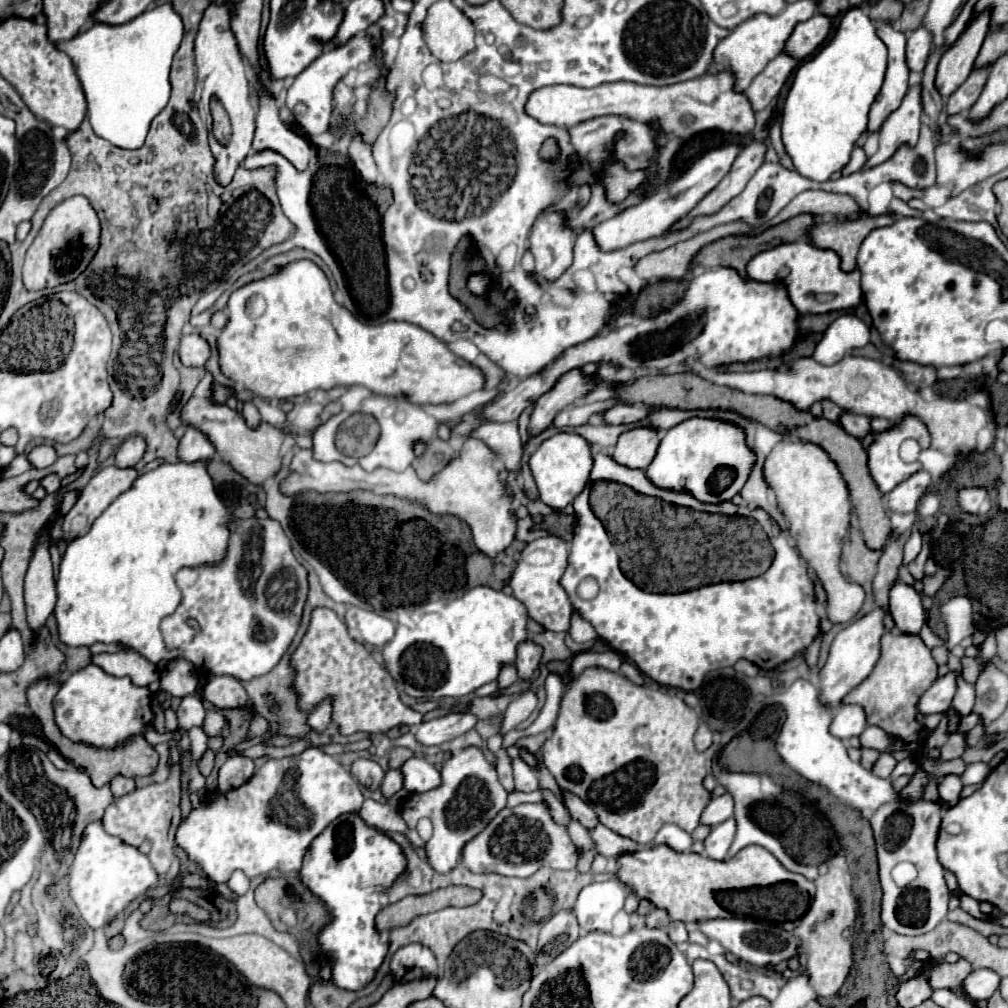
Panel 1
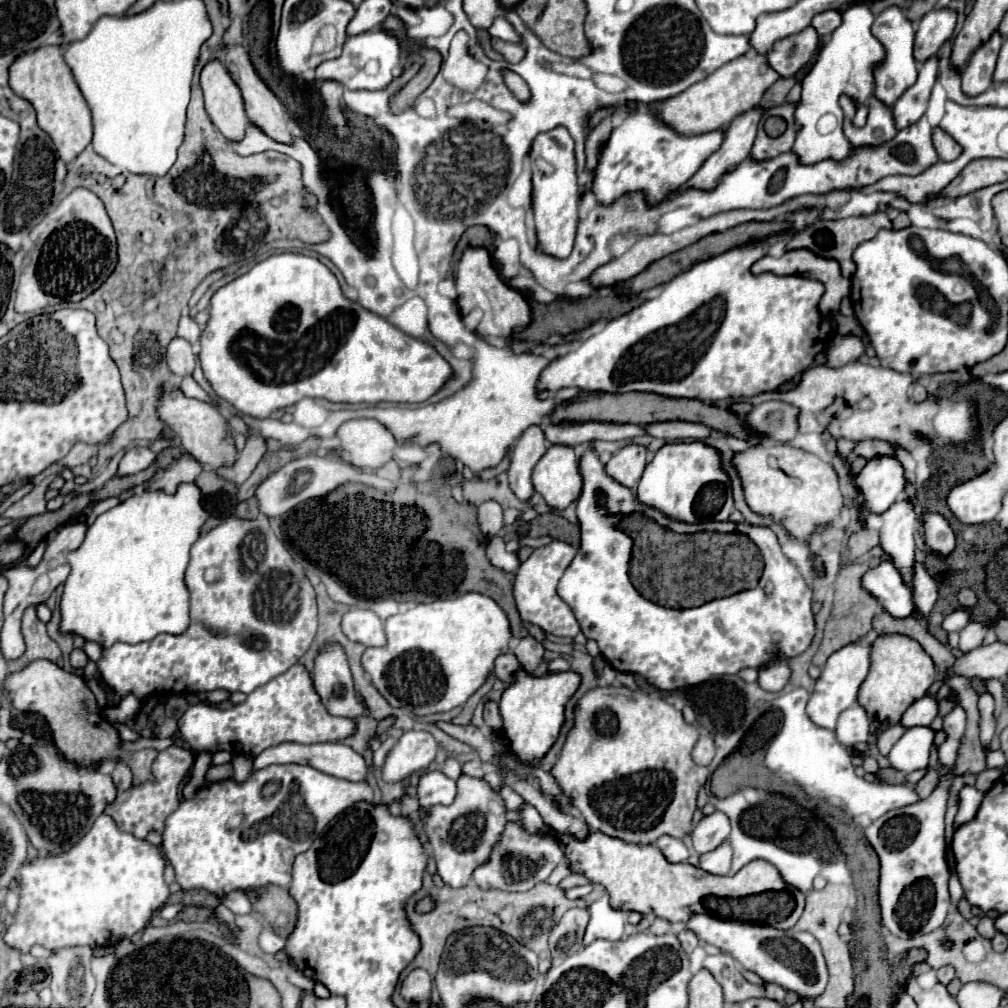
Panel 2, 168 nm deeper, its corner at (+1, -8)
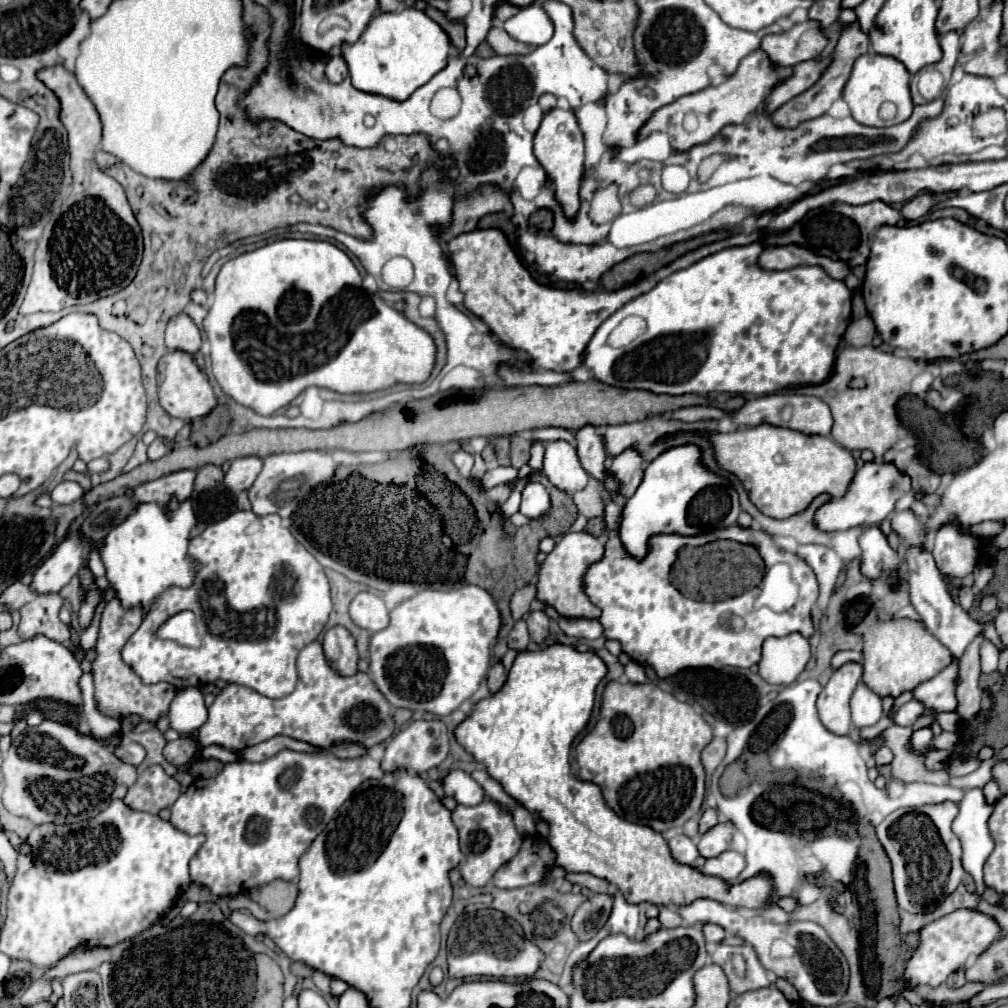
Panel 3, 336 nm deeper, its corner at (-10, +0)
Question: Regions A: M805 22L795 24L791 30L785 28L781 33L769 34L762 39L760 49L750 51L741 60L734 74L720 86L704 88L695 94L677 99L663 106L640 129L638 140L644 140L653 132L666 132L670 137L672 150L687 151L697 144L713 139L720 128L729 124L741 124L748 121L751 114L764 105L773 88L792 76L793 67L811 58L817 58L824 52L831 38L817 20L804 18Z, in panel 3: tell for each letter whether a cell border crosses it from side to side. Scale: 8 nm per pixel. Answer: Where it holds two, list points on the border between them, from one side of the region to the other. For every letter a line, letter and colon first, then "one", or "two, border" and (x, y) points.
A: two, border (760, 49), (764, 51), (772, 62), (792, 67)

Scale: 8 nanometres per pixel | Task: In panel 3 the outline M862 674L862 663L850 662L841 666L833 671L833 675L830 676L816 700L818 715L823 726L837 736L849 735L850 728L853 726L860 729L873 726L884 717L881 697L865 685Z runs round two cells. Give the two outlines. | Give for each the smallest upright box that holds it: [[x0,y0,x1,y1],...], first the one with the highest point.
[[816,663,863,736],[850,681,884,728]]

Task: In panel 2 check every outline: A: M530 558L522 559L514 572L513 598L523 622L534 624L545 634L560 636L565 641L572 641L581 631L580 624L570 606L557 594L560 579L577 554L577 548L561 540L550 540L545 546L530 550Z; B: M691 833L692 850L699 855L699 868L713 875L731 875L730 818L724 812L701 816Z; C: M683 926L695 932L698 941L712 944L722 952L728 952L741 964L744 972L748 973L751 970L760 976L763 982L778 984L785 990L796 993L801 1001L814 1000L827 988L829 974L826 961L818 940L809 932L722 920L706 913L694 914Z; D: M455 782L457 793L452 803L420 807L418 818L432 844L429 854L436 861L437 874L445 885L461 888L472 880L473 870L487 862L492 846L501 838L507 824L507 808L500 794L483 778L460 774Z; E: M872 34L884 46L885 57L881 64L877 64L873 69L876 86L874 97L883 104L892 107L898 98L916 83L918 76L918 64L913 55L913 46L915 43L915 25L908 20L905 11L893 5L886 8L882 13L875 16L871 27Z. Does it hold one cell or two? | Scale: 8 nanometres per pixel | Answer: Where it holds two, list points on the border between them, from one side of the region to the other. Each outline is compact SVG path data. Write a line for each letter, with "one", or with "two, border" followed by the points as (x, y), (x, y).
A: one
B: two, border (727, 840), (720, 843), (713, 850), (705, 851), (699, 855)
C: one
D: one
E: one

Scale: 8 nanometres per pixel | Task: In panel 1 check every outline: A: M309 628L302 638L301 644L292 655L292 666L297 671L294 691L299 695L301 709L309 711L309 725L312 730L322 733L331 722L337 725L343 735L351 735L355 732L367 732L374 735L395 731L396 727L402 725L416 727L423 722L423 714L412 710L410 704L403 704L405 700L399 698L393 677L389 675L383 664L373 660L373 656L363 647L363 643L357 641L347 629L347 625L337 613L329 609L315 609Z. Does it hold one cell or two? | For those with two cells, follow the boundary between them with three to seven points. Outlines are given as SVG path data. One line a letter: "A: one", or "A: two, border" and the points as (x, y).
A: two, border (310, 713), (327, 696), (331, 696), (333, 698), (332, 721)

